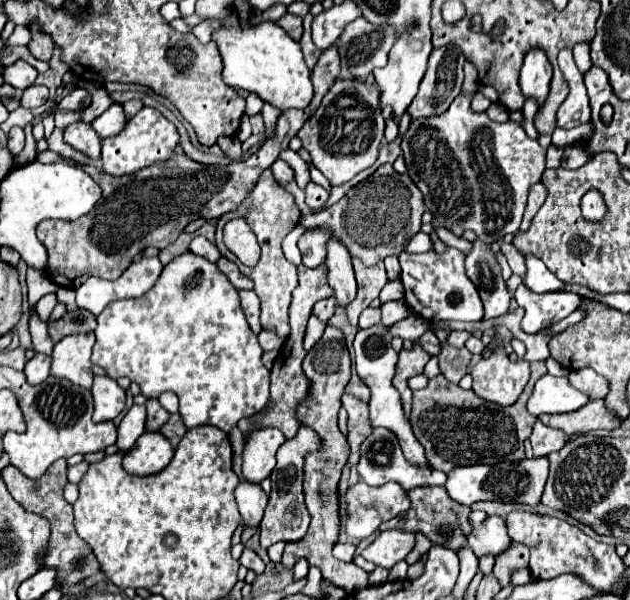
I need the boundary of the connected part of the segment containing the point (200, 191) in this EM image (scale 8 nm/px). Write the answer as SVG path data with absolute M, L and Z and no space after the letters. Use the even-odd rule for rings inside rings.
M337 43L331 49L325 49L315 65L311 81L315 85L313 101L307 109L289 109L283 111L275 125L275 135L267 139L257 153L239 163L229 165L203 165L187 155L173 155L167 163L151 165L141 169L135 175L109 177L107 173L97 173L93 165L83 165L83 171L89 173L99 187L103 189L101 201L77 221L43 221L39 225L39 241L49 251L49 269L47 275L61 287L75 287L81 277L95 275L103 279L117 279L129 265L135 255L145 247L163 249L173 243L185 225L197 217L221 217L229 211L237 211L239 205L249 197L259 175L273 165L283 149L289 147L289 141L297 135L303 123L317 111L323 95L331 83L339 77L341 61Z

